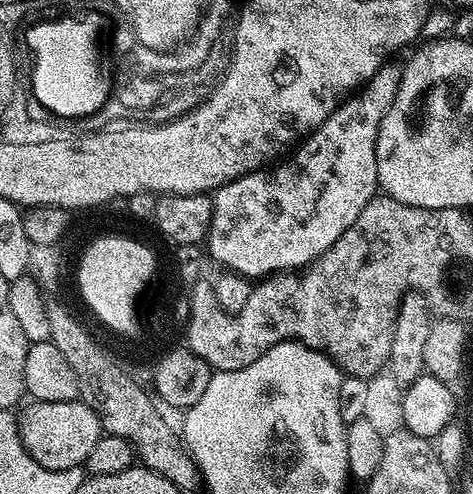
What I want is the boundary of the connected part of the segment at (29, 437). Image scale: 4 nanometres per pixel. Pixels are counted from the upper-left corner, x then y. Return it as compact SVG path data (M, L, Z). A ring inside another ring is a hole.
M76 398L69 402L37 400L28 405L23 413L18 413L17 419L21 442L31 457L49 470L69 470L84 465L89 450L93 450L99 437L104 435L97 414L93 414L88 404Z

